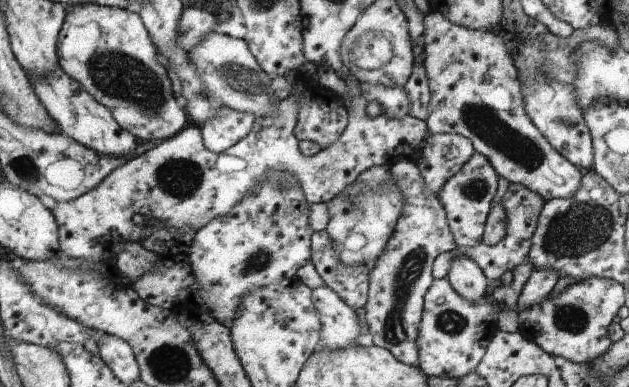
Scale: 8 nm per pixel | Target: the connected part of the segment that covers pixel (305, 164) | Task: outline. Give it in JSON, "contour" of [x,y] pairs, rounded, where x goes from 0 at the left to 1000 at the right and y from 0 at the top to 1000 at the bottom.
{"contour":[[[560,204],[545,209],[550,214],[555,243],[555,315],[545,346],[523,380],[514,382],[496,403],[486,403],[479,393],[477,364],[467,341],[475,282],[472,253],[477,238],[474,230],[469,230],[464,248],[459,251],[447,315],[434,313],[429,302],[409,300],[399,344],[358,390],[348,395],[335,390],[324,370],[320,328],[312,320],[302,323],[299,331],[291,331],[291,339],[283,341],[281,349],[250,367],[238,388],[210,406],[192,432],[175,442],[154,483],[135,496],[134,504],[113,519],[79,530],[95,592],[95,651],[113,669],[146,674],[149,685],[169,669],[184,667],[199,625],[213,623],[218,615],[227,618],[210,579],[213,553],[226,553],[232,561],[229,594],[232,589],[237,594],[253,581],[254,574],[264,579],[262,589],[305,581],[310,594],[320,592],[337,566],[358,556],[369,543],[369,535],[375,535],[432,437],[464,447],[494,525],[520,525],[590,429],[614,424],[622,429],[634,413],[661,416],[668,408],[677,362],[684,351],[679,318],[650,295],[641,307],[622,307],[610,295],[588,305],[583,292],[583,258],[577,245],[572,209]]]}

